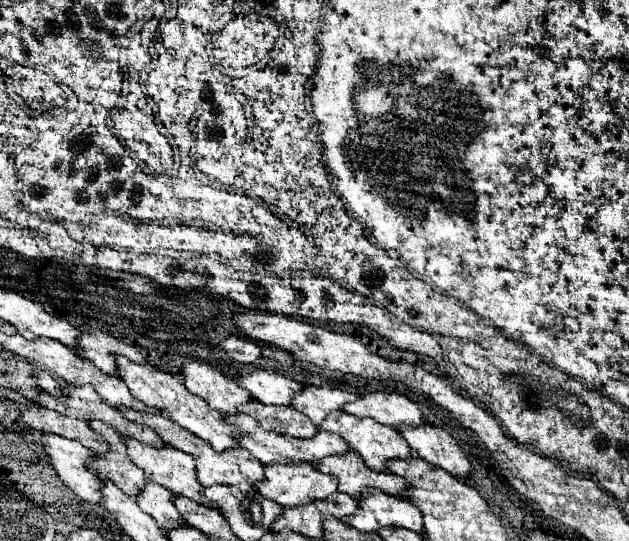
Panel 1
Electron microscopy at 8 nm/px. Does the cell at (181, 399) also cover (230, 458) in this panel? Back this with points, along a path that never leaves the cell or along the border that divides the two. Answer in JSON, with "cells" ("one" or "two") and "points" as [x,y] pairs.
{"cells":"two","points":[[162,415],[181,428],[194,433],[201,440],[207,441],[217,452],[234,447],[238,448],[239,446]]}

